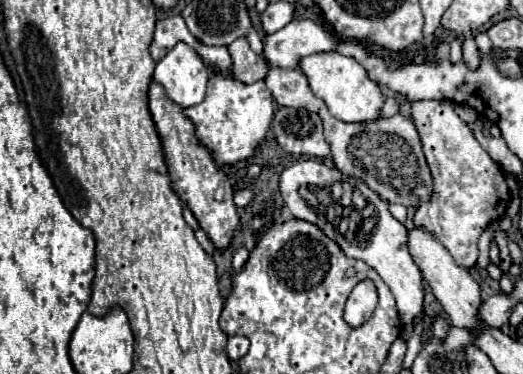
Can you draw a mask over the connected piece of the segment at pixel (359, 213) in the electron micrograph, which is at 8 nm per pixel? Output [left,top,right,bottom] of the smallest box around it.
[279,160,425,326]

